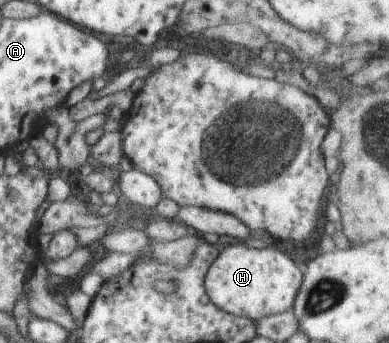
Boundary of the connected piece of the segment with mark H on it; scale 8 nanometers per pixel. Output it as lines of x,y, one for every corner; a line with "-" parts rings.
228,244
220,248
218,256
205,276
205,289
210,300
224,312
260,321
293,308
303,281
302,272
286,255
284,249
272,246
258,250
242,244

